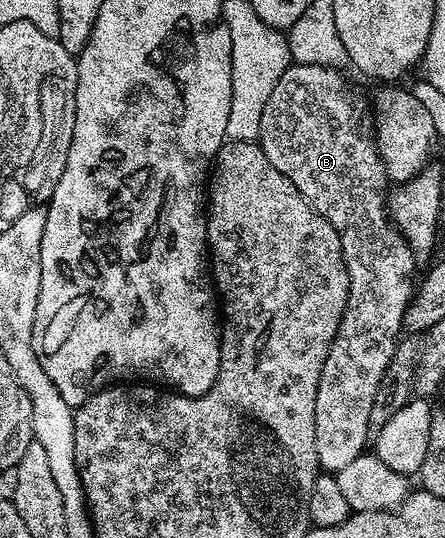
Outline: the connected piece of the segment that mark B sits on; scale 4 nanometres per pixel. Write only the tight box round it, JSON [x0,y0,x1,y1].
[257,63,417,474]

